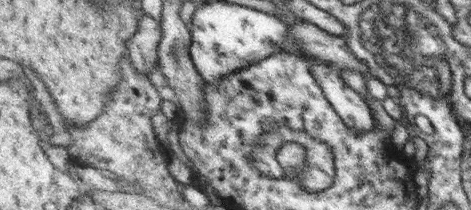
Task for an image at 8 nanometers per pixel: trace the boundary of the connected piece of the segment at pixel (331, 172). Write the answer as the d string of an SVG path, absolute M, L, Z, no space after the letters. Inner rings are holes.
M285 125L273 127L266 135L262 135L262 139L261 145L255 147L253 154L261 174L270 179L296 181L298 185L304 185L308 192L324 191L334 184L337 173L332 148L329 145L314 139L305 131L294 131Z

